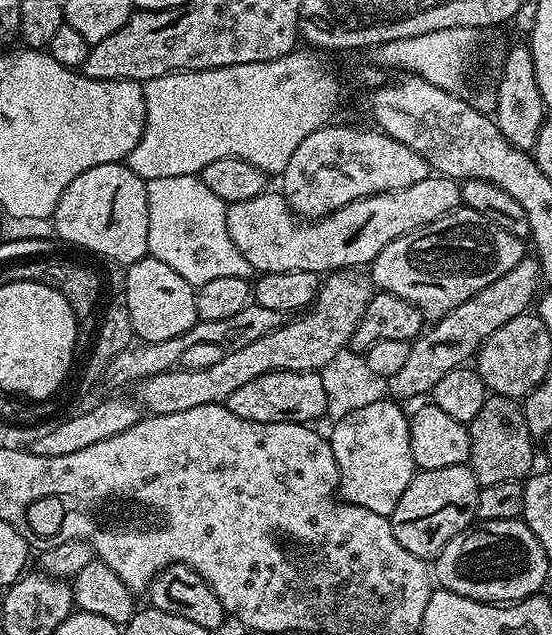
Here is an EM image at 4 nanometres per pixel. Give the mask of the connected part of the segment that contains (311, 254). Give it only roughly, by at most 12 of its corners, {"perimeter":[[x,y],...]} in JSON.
{"perimeter":[[428,176],[304,220],[282,193],[227,207],[252,271],[363,268],[461,206]]}

